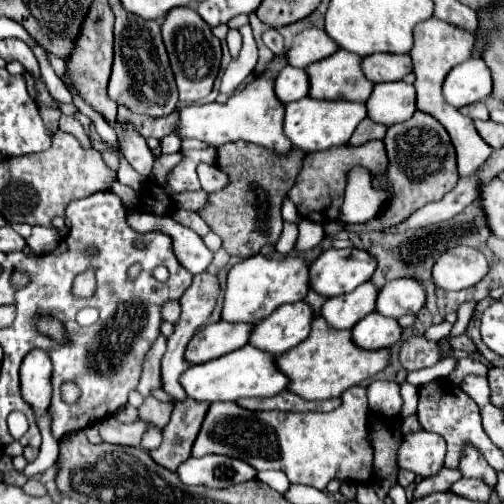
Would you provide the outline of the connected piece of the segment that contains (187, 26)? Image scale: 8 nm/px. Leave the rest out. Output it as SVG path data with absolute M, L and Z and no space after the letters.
M192 8L170 10L162 22L162 40L170 56L170 66L176 78L178 94L182 102L198 102L212 92L218 68L220 68L220 40L212 34L210 26Z

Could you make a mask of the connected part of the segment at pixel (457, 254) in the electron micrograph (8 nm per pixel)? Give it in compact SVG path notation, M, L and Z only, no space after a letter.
M454 246L446 250L432 268L432 278L438 288L464 290L488 274L486 256L470 246Z

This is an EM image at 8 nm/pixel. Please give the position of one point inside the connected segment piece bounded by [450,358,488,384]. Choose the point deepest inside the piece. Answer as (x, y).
(467, 366)

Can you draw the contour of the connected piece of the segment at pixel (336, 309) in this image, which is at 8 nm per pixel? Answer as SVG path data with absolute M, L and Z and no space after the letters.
M366 282L348 294L328 298L322 304L320 316L334 330L350 330L356 322L374 312L376 294L378 294L376 286L370 286L370 282Z

